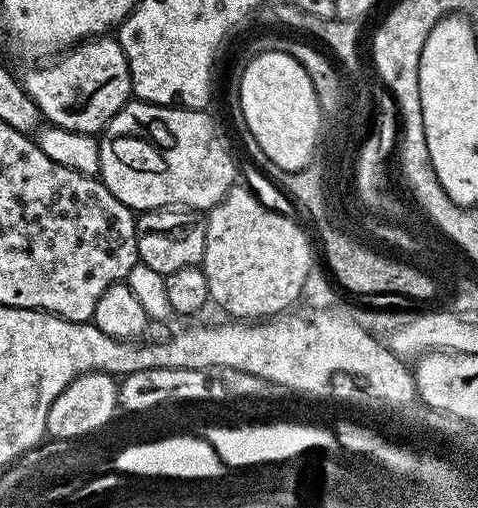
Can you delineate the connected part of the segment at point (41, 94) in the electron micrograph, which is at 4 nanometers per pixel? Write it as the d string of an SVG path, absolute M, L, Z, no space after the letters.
M91 37L67 50L61 57L55 58L51 67L38 65L35 71L30 71L26 76L21 76L22 87L36 101L42 111L43 120L47 124L63 127L69 131L79 131L85 135L94 135L101 132L106 124L120 108L131 102L130 70L128 61L124 57L124 49L114 37Z

